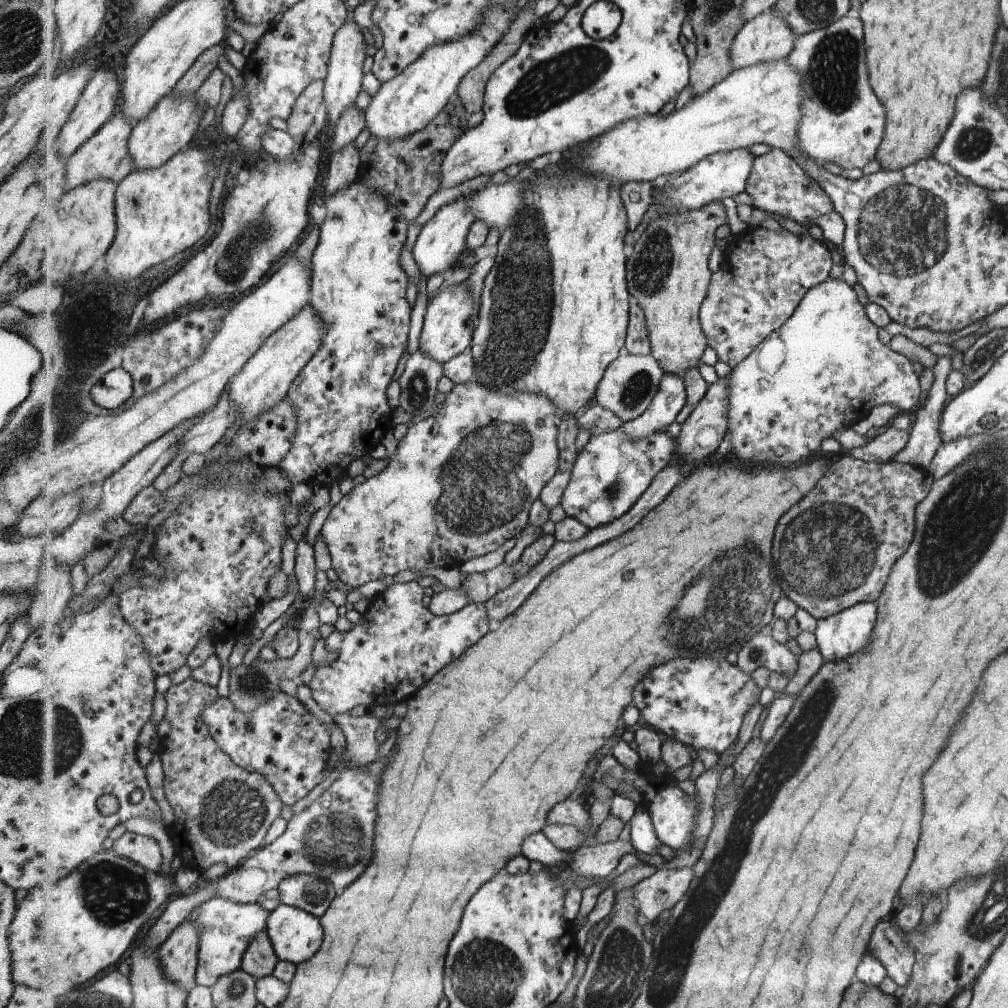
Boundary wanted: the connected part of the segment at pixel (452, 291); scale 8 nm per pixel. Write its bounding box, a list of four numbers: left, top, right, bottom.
[419,284,479,364]

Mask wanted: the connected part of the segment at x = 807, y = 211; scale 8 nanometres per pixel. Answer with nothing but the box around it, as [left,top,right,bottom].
[746,147,836,226]

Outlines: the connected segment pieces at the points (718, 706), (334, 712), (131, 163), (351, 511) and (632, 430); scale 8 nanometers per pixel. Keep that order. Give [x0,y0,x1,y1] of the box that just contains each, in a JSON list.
[[634,657,761,756],[308,580,491,719],[67,112,136,192],[321,382,560,588],[621,371,688,439]]

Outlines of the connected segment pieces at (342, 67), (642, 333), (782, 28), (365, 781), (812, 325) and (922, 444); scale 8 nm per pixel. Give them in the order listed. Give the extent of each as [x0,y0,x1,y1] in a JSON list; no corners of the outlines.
[[324,18,367,125],[626,300,652,355],[731,7,798,72],[208,767,382,905],[728,277,919,466],[893,355,951,471]]

